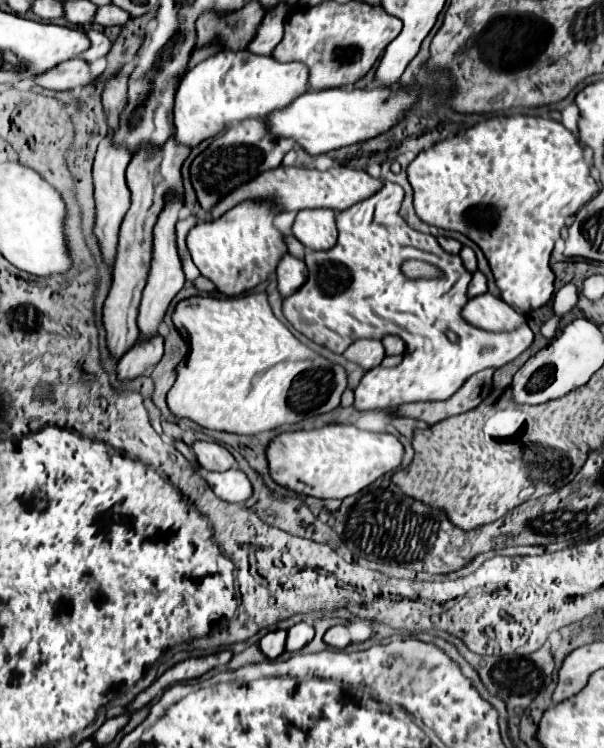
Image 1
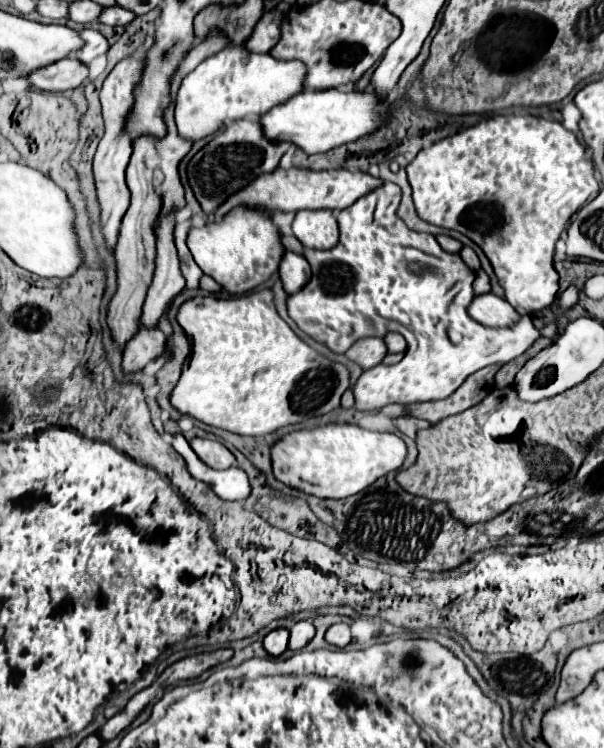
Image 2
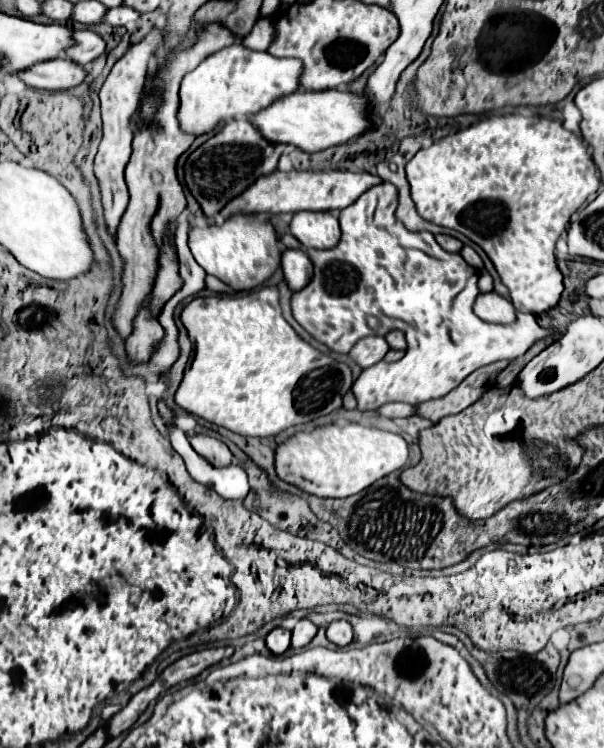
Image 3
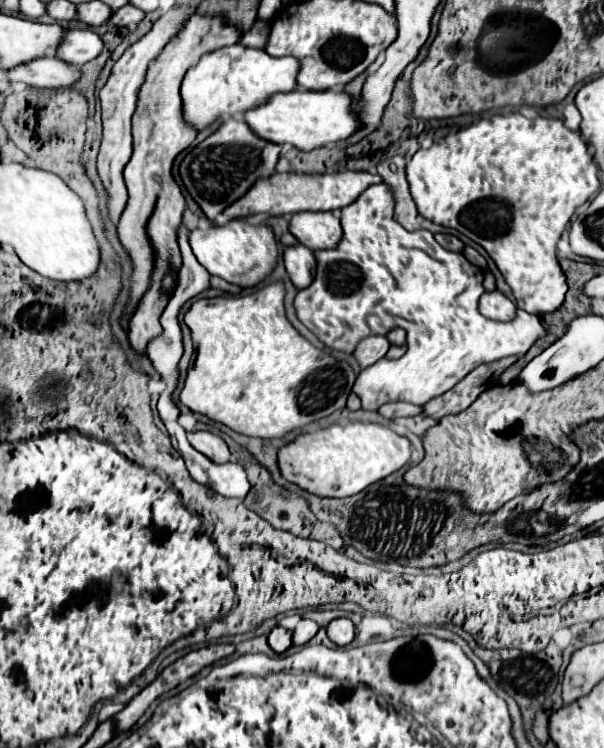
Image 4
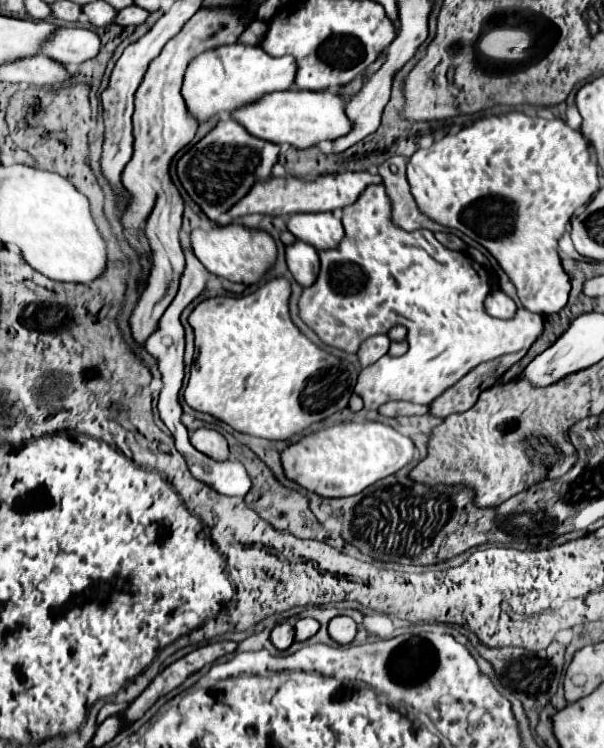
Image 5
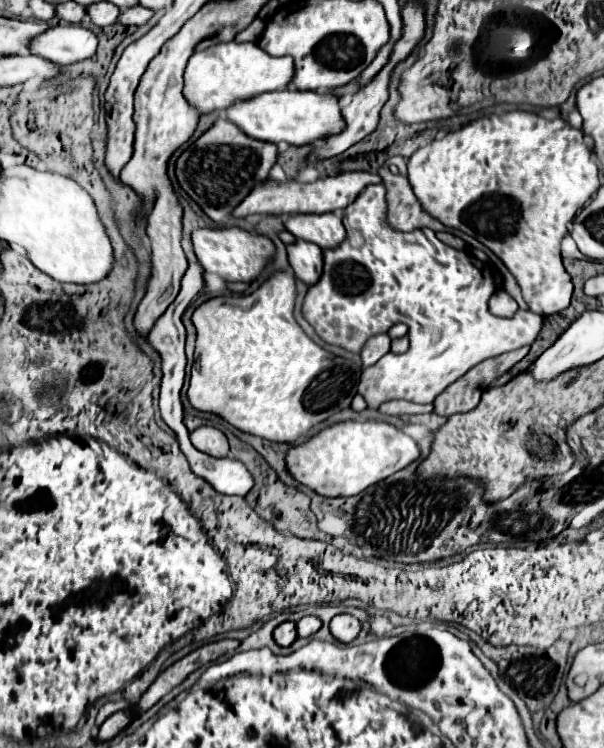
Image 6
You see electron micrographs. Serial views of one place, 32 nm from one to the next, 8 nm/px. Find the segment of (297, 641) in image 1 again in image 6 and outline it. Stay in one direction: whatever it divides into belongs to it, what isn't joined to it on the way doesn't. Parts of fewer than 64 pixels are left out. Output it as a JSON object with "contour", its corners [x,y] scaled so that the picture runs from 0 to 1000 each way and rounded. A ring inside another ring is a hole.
{"contour":[[[503,824],[500,829],[490,832],[493,853],[513,853],[517,848],[523,848],[530,842],[530,837],[533,837],[533,832],[523,824]]]}

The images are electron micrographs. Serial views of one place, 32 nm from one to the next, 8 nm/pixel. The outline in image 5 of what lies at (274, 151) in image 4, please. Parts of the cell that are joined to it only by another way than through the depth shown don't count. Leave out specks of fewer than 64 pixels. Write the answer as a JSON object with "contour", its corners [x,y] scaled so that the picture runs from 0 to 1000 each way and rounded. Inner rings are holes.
{"contour":[[[371,158],[341,184],[334,184],[298,211],[295,238],[334,283],[348,294],[361,294],[364,286],[381,281],[387,270],[411,259],[421,243],[447,238],[450,222],[460,217],[460,203],[464,195],[424,184],[404,168],[397,168],[397,163]]]}

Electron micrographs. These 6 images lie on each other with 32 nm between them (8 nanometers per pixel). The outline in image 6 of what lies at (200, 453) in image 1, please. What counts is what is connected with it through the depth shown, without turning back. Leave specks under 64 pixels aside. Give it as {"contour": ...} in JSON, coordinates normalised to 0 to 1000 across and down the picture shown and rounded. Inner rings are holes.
{"contour":[[[351,570],[325,572],[321,578],[315,578],[315,588],[318,588],[321,599],[328,599],[338,607],[348,607],[354,612],[374,612],[377,610],[374,583]]]}

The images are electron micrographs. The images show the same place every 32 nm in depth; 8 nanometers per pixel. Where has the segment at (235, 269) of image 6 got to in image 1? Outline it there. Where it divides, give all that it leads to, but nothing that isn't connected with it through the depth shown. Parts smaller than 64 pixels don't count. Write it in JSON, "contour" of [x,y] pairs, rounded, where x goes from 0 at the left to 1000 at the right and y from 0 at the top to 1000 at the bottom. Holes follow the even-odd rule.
{"contour":[[[394,273],[391,278],[381,278],[364,289],[364,294],[348,294],[321,302],[311,313],[311,334],[318,342],[318,350],[331,361],[331,366],[354,377],[358,388],[374,396],[397,396],[401,390],[427,382],[450,366],[467,348],[467,342],[477,337],[470,313],[454,302],[454,291],[464,286],[464,278],[444,278],[444,273]]]}

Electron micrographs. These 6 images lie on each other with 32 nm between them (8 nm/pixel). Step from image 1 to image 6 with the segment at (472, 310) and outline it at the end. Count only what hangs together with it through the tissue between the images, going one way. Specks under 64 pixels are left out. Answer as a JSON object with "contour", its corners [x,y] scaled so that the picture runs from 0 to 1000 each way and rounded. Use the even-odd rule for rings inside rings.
{"contour":[[[825,386],[815,396],[815,401],[808,401],[808,414],[828,425],[848,425],[858,414],[858,406],[834,386]]]}

